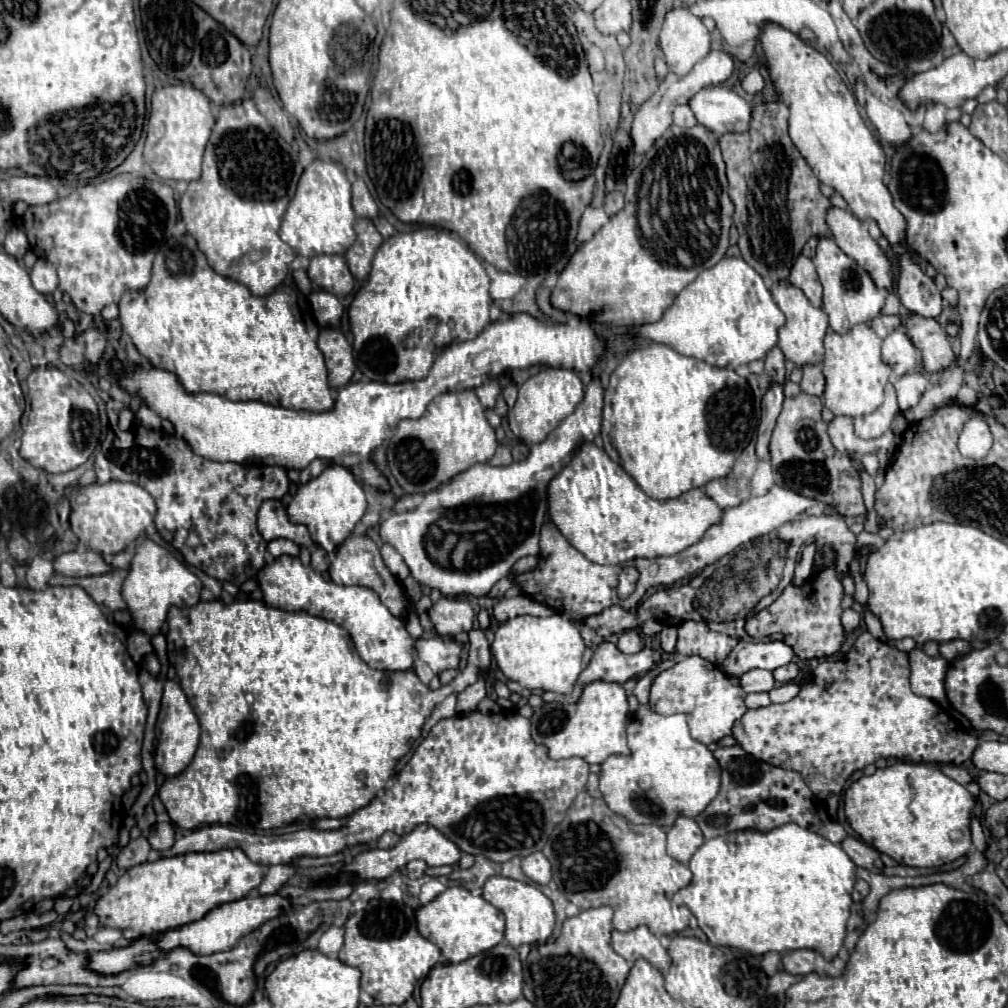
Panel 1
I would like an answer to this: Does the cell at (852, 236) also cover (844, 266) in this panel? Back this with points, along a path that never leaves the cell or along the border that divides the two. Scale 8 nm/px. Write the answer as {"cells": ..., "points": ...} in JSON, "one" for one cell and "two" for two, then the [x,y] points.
{"cells":"two","points":[[832,237],[836,245],[848,257],[854,259],[858,265],[861,265],[870,274],[876,287],[885,290],[886,293]]}

